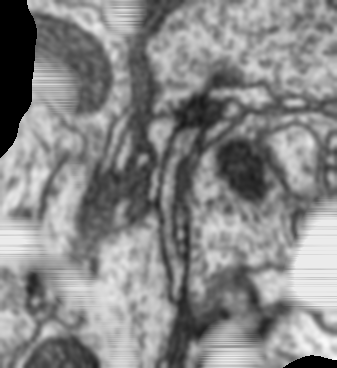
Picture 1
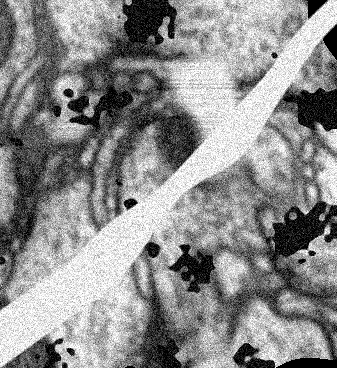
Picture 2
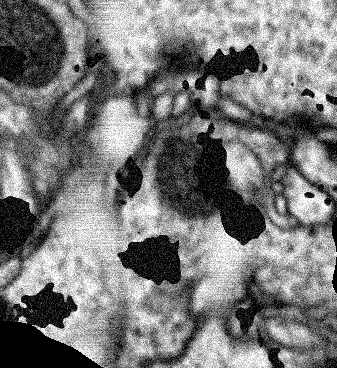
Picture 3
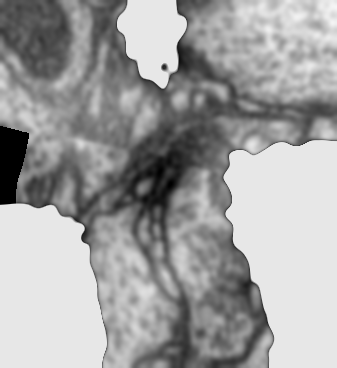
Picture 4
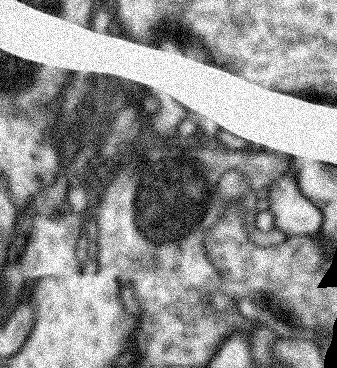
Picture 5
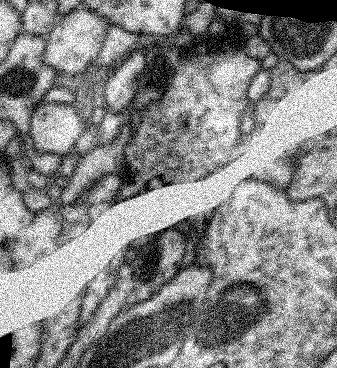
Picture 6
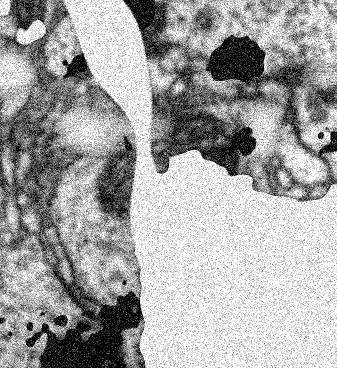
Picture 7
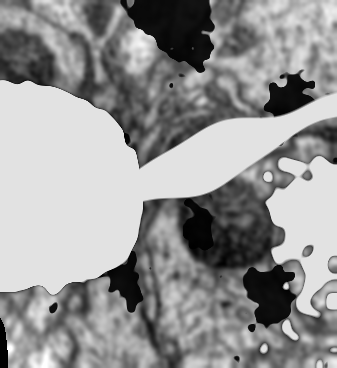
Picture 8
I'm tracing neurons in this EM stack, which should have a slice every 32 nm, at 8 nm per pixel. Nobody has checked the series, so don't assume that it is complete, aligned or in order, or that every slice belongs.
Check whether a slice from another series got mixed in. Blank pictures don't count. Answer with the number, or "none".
6

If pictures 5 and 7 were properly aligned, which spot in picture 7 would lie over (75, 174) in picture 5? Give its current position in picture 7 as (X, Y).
(18, 193)

